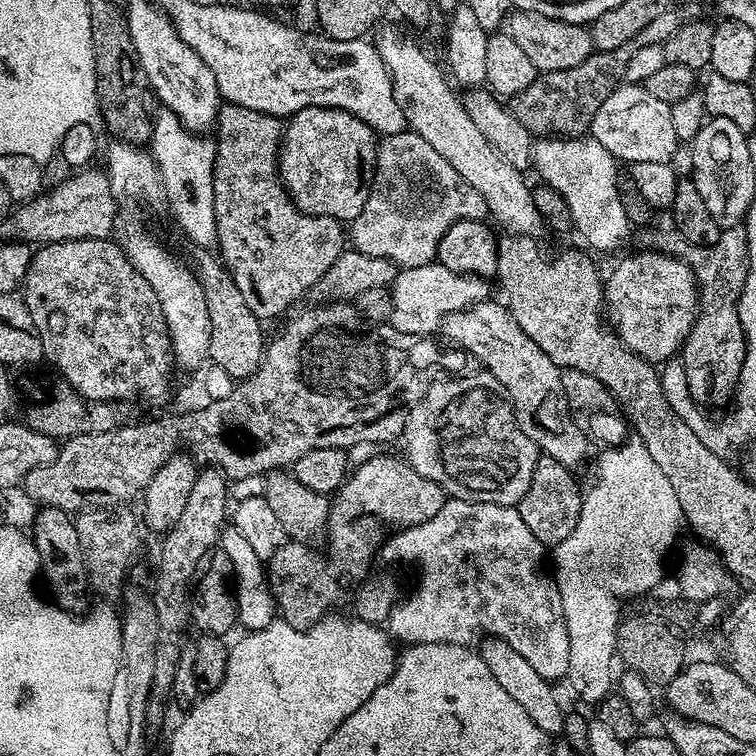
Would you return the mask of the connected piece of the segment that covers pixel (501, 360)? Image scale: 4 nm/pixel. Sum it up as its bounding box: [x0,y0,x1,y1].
[442,299,589,470]

